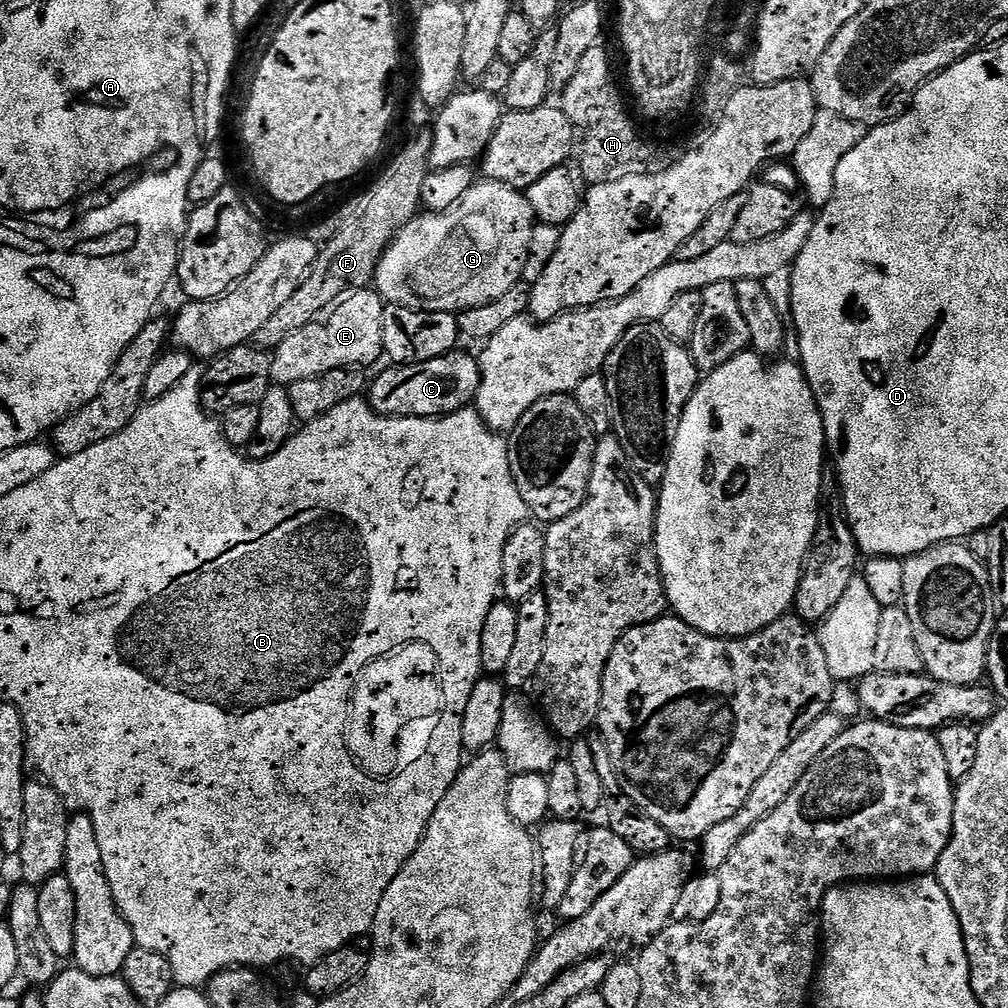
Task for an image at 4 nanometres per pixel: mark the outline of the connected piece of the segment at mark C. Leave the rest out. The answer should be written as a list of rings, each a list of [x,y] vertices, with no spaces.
[[[453,350],[421,364],[388,366],[385,372],[371,377],[366,399],[381,416],[449,416],[475,401],[480,385],[480,361],[468,352]]]

